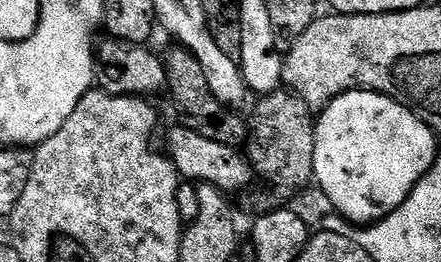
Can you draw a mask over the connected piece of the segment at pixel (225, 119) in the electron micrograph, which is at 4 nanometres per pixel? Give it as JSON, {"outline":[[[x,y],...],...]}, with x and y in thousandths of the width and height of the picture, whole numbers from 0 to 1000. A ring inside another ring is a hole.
{"outline":[[[404,172],[372,210],[376,248],[376,328],[381,363],[395,374],[395,393],[424,439],[429,485],[454,523],[472,523],[472,538],[499,538],[524,553],[549,553],[558,542],[562,511],[562,469],[556,450],[546,454],[540,431],[528,420],[508,416],[506,393],[499,389],[472,340],[472,309],[463,298],[463,263],[454,263],[454,233],[433,195]]]}

